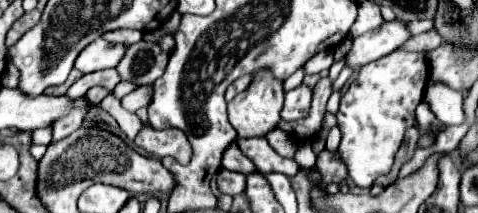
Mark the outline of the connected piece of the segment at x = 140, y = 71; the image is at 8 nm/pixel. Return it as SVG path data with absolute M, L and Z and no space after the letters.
M137 42L131 44L123 56L123 60L117 64L117 72L121 80L129 80L137 86L153 84L159 76L163 76L167 68L169 54L159 48L159 44L151 42Z

